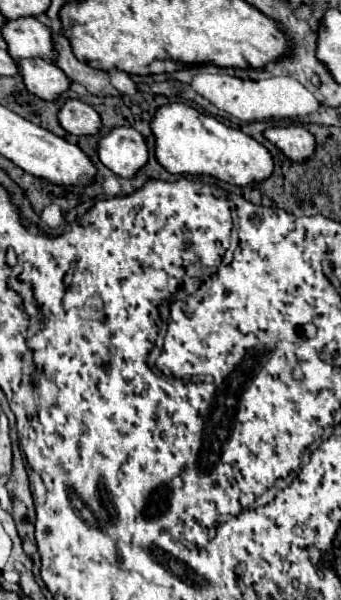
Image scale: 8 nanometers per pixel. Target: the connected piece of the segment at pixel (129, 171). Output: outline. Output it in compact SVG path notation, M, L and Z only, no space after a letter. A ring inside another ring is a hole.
M129 126L115 128L101 138L97 152L101 162L121 178L133 178L149 160L145 138Z

